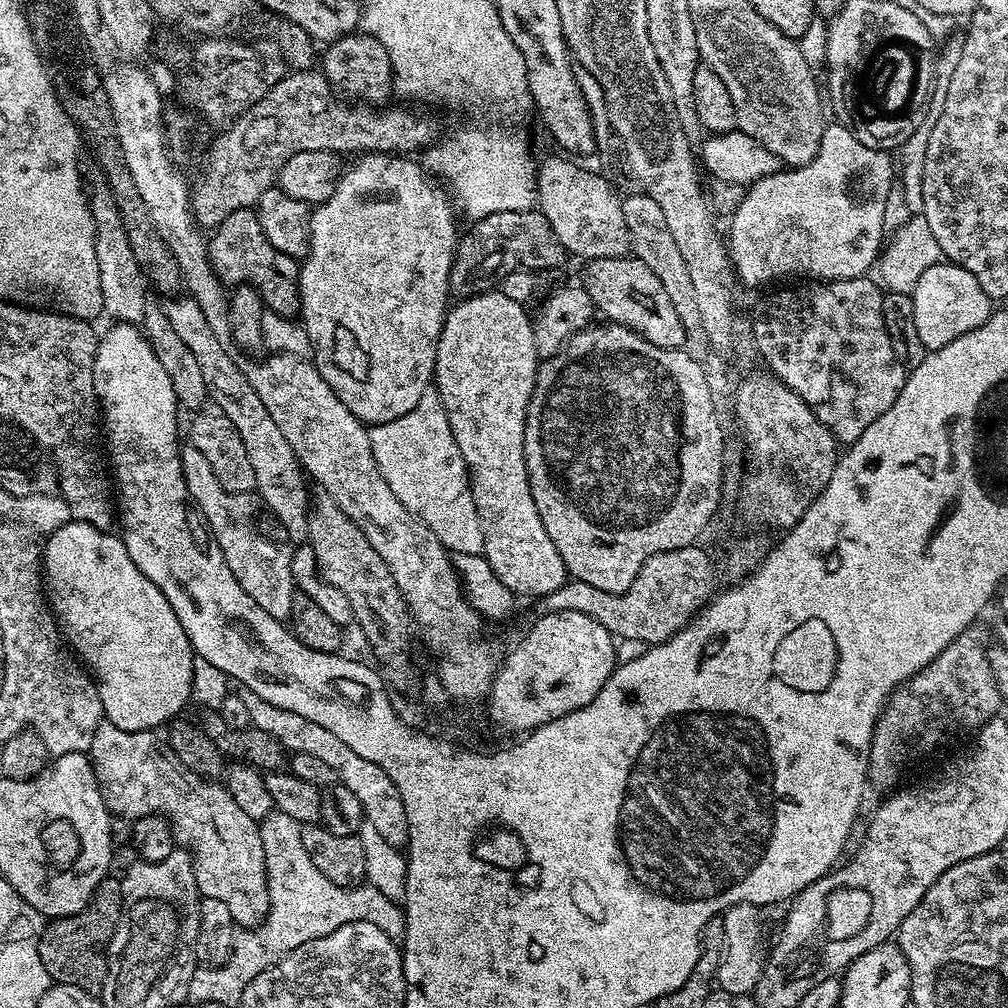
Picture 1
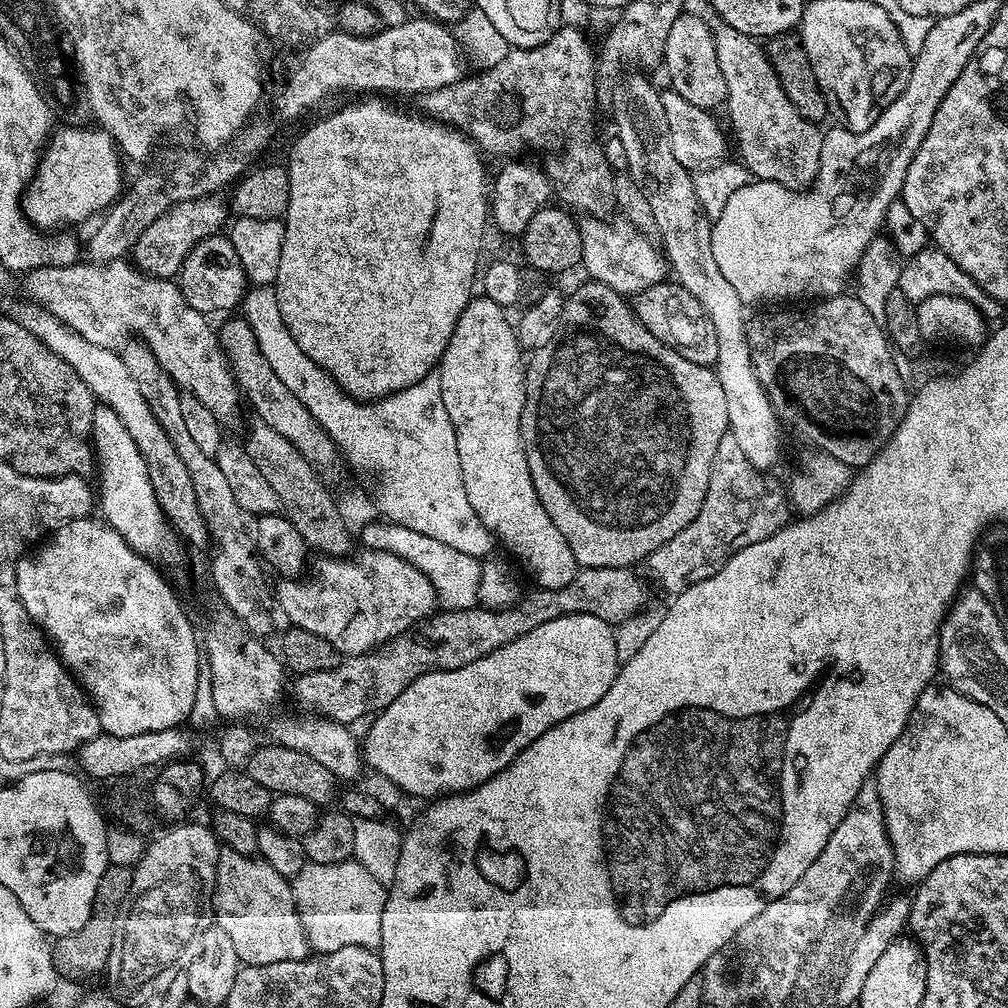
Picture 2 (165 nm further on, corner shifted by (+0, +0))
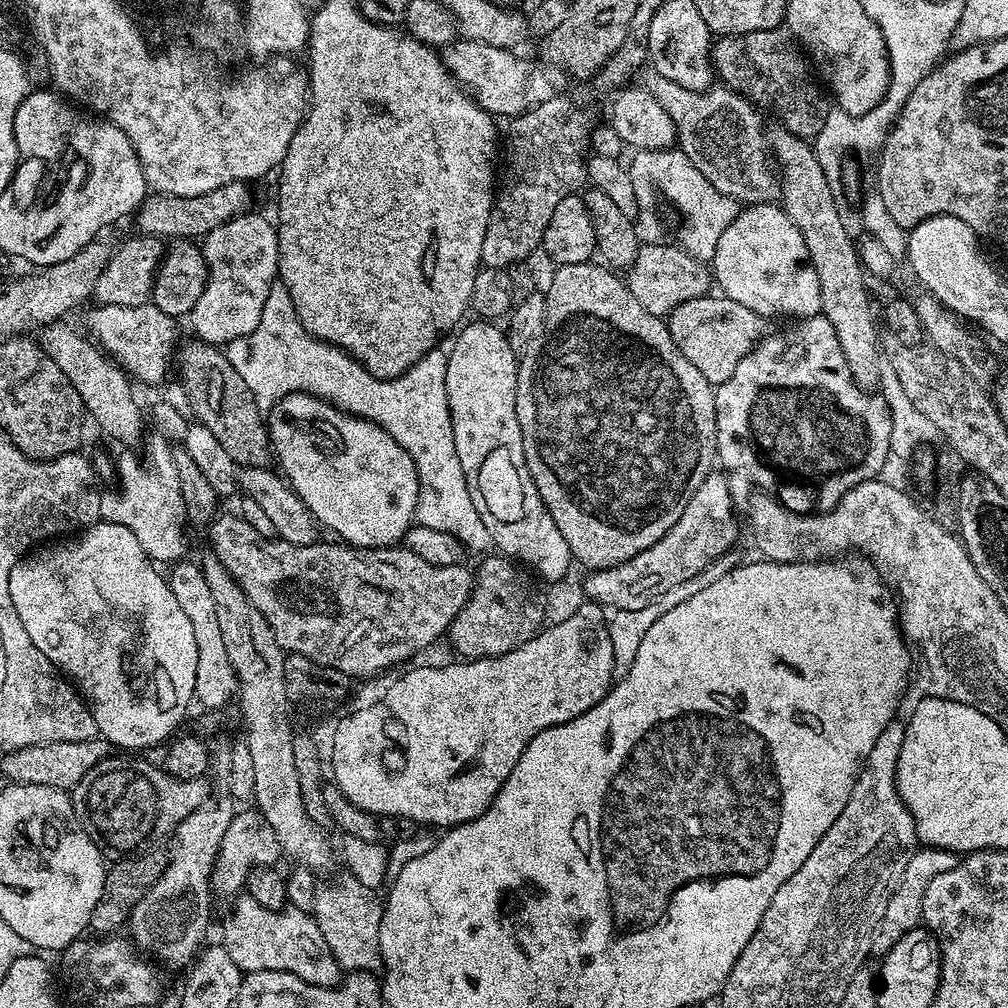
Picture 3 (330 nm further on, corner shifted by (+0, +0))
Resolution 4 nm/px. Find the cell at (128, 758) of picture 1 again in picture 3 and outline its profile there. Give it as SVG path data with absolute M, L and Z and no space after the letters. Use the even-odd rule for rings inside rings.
M247 894L235 897L236 905L224 924L224 940L222 947L234 958L241 973L247 974L258 970L282 970L302 978L302 982L335 988L342 979L342 969L334 958L330 946L326 946L326 938L322 938L322 930L308 912L285 906L280 910L268 910L254 902Z

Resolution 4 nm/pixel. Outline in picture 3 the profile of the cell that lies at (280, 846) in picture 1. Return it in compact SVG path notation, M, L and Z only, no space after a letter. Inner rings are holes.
M341 874L329 884L321 883L316 890L314 919L326 938L326 946L334 954L341 969L348 972L379 973L384 968L384 959L380 953L380 914L382 900L377 889L362 886L358 878Z

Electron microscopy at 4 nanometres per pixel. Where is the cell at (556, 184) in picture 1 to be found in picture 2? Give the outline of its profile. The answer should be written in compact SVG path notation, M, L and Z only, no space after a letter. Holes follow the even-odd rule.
M589 214L583 219L579 221L582 268L592 275L589 277L595 283L610 286L621 294L635 294L655 284L665 283L667 276L664 275L669 275L670 268L661 249L647 240L634 225L620 218L601 218Z

